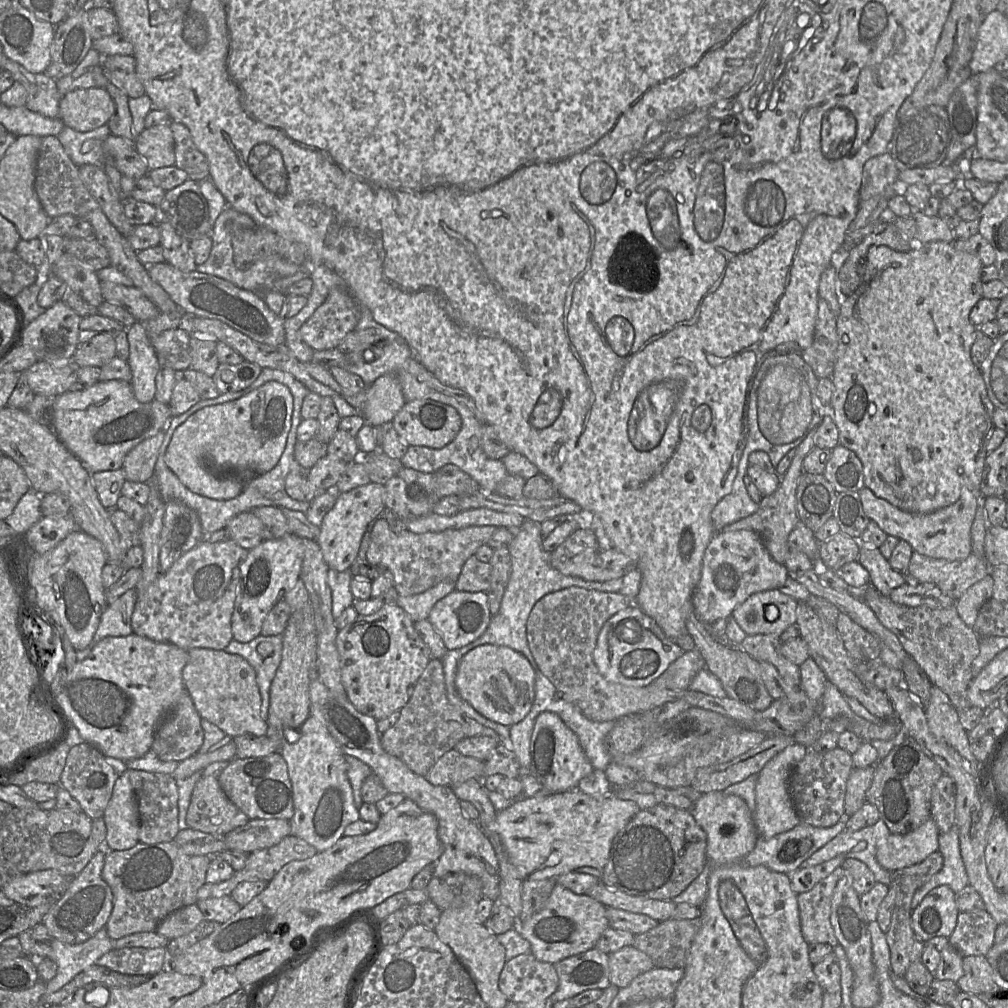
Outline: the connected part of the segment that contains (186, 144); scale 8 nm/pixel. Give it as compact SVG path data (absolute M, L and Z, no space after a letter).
M171 121L170 127L175 140L175 166L185 171L188 179L209 179L209 162L196 147L189 129L177 121Z

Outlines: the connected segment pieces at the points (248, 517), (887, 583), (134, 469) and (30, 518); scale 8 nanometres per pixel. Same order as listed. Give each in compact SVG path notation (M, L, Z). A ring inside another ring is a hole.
M252 511L233 517L225 528L228 530L229 538L247 550L263 542L263 523Z
M862 545L858 562L869 572L869 585L884 596L889 597L894 589L911 581L906 572L894 570L878 548Z
M161 430L137 444L126 454L122 468L127 480L153 483L155 464L164 435L165 432Z
M32 487L21 497L13 513L5 522L13 528L18 535L24 535L30 527L43 516L40 510L41 495Z

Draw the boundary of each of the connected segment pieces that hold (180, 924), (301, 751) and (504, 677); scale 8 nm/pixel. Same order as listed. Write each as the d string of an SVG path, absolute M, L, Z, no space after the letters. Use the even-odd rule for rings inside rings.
M196 904L185 906L168 915L157 926L155 932L172 940L194 930L205 918Z
M311 715L298 730L286 729L284 731L280 753L287 763L292 784L294 815L290 820L291 835L303 839L315 847L318 852L327 850L344 836L347 825L360 819L347 775L346 755L326 726Z
M484 644L459 662L455 686L460 697L487 719L505 726L521 722L535 700L535 671L527 658L507 646Z

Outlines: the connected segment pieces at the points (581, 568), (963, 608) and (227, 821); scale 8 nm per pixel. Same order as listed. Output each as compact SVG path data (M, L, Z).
M576 529L550 554L550 565L566 576L603 582L622 578L627 569L604 569L596 565L600 545L591 529Z
M990 574L968 588L955 606L963 622L973 628L982 605L992 598L993 578Z
M201 776L196 782L186 815L188 828L225 835L245 825L249 817L221 789L217 777Z

